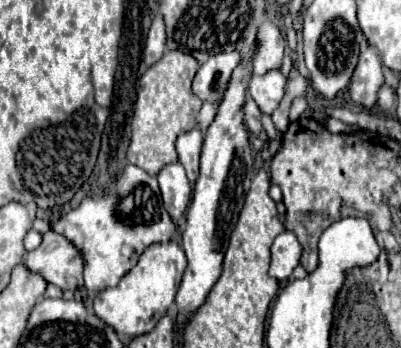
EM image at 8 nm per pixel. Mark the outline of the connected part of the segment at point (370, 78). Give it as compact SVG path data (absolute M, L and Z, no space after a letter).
M368 46L366 52L360 54L356 72L350 84L350 96L364 108L372 108L378 100L378 90L384 84L382 76L382 60L374 46Z

